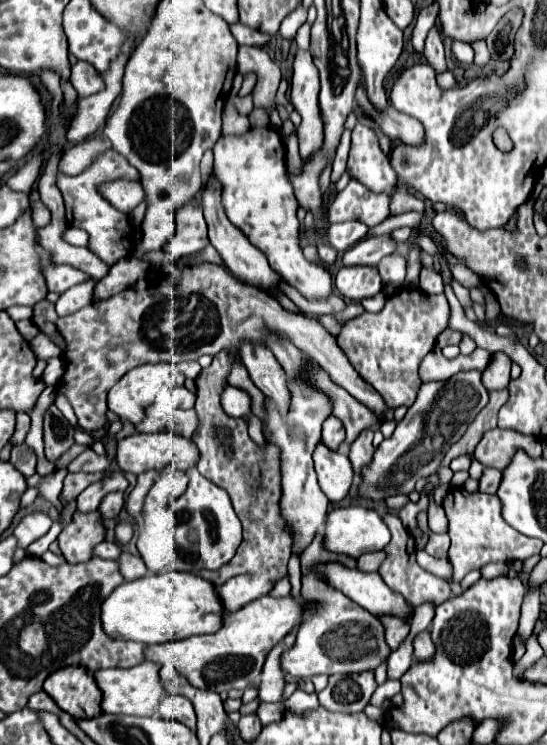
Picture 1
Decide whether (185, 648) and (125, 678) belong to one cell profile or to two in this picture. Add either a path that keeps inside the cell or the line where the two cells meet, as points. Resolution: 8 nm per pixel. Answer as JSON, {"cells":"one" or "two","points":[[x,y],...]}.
{"cells":"two","points":[[144,662],[149,661],[159,666],[159,676],[161,682],[163,683]]}

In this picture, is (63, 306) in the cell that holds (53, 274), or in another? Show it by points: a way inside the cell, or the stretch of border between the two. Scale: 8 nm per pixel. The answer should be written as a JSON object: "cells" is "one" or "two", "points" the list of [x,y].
{"cells":"two","points":[[61,294],[72,287],[78,286],[78,283],[83,283],[86,279],[91,278]]}

